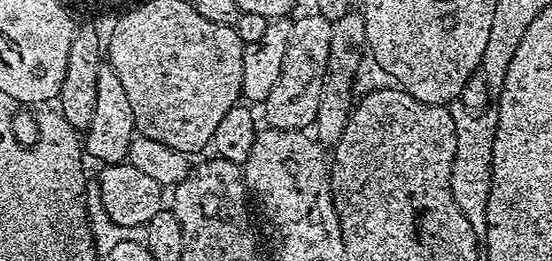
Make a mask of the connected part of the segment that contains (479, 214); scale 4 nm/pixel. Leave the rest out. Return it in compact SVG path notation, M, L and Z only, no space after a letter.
M458 99L448 106L451 119L455 123L455 159L451 163L451 195L455 199L455 203L459 203L459 211L463 211L463 215L467 215L467 223L471 223L471 227L478 231L484 231L487 227L487 199L491 195L491 179L493 178L493 136L497 130L496 116L476 117L467 106L464 105L464 100Z

